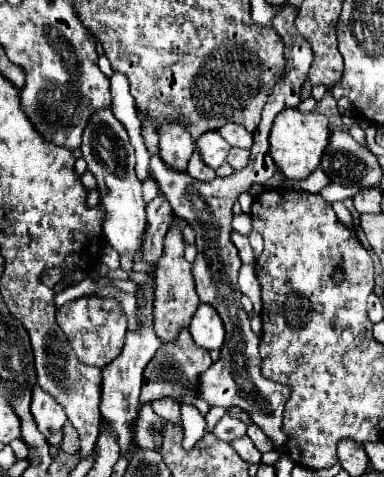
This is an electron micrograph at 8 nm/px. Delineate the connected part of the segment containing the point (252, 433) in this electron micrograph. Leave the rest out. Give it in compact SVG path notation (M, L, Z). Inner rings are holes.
M246 418L246 422L250 424L250 426L248 426L248 436L250 436L250 440L254 442L254 446L256 446L258 450L262 450L262 452L264 452L264 450L272 450L272 442L266 440L264 432L260 432L248 418Z

